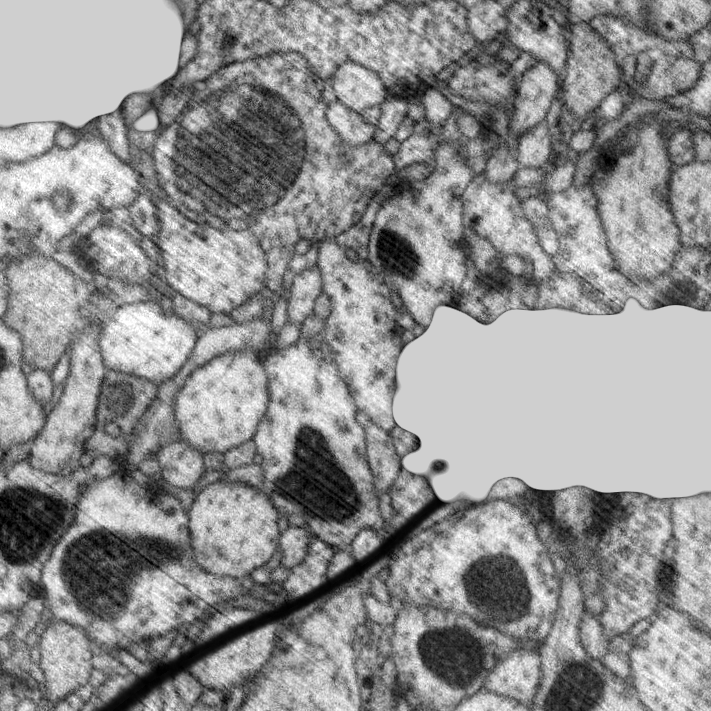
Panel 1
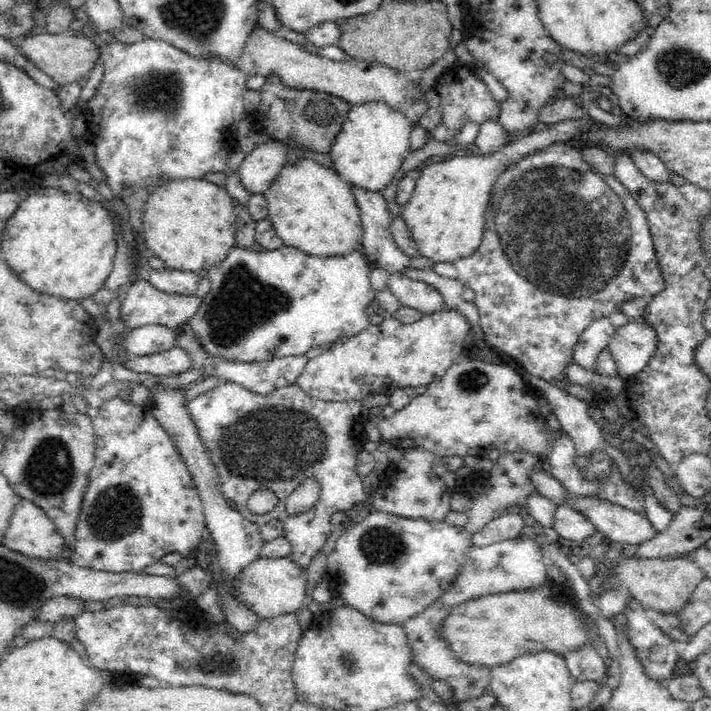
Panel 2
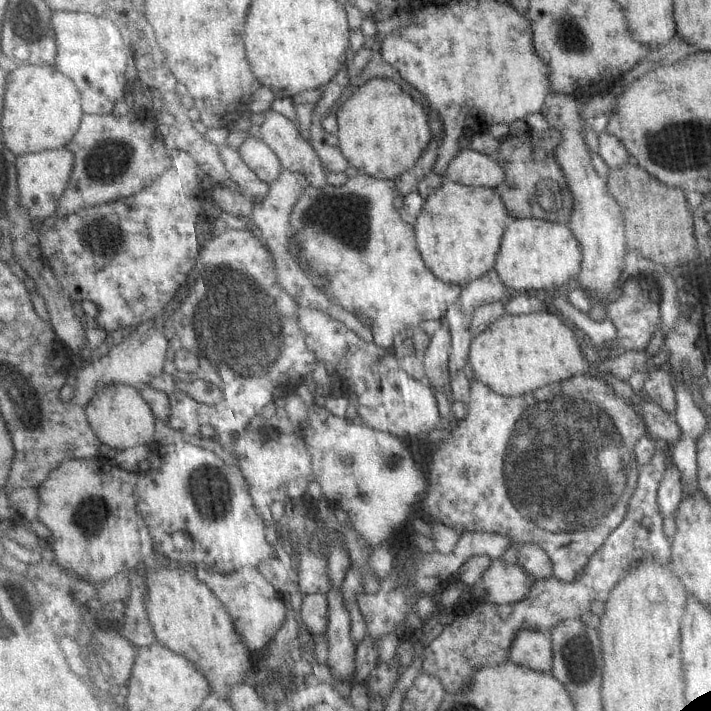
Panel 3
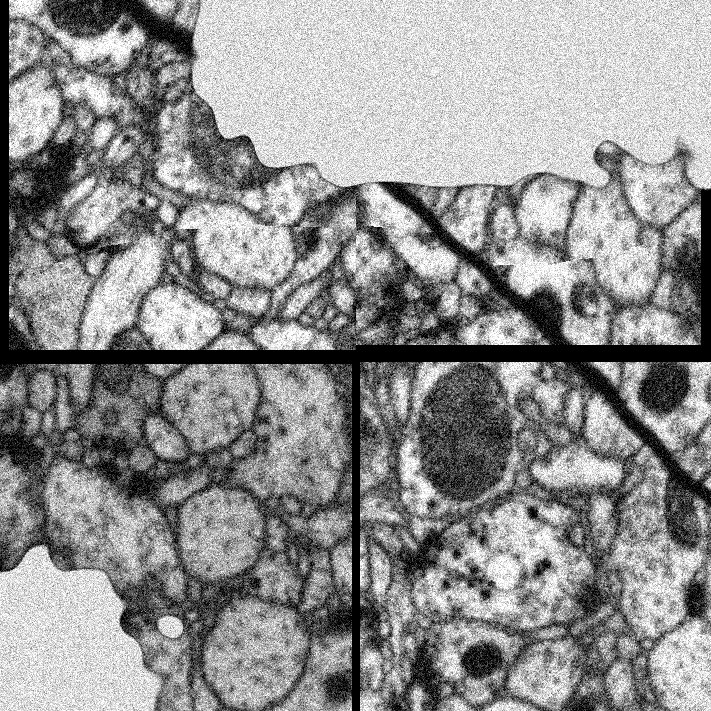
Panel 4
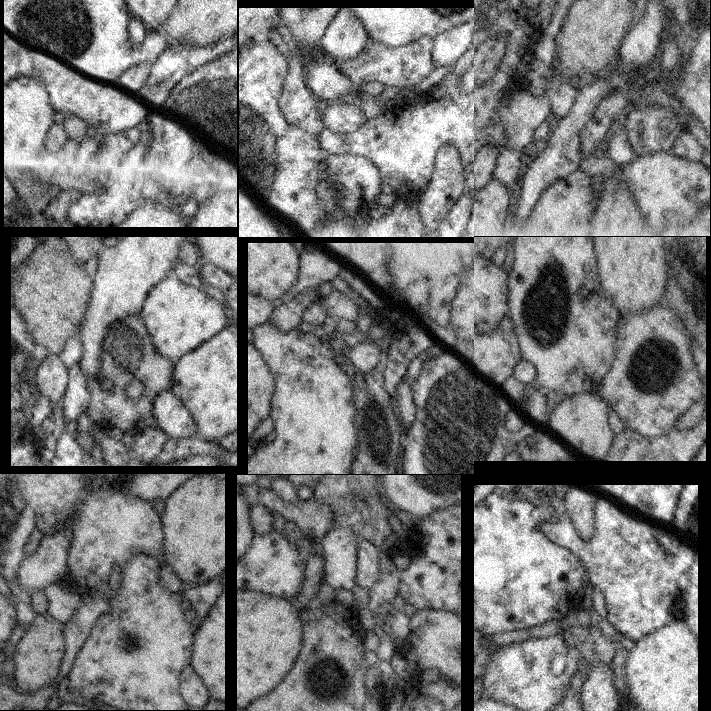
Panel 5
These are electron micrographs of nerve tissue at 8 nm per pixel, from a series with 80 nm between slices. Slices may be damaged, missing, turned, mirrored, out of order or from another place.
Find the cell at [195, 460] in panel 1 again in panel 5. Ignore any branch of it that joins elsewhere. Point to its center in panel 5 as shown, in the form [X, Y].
[170, 417]

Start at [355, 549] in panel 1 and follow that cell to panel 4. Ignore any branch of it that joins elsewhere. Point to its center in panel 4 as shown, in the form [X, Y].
[381, 565]

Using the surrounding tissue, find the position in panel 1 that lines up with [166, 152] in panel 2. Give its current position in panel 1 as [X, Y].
[158, 557]

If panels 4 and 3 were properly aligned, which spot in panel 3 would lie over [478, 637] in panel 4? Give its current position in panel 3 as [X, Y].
[123, 178]

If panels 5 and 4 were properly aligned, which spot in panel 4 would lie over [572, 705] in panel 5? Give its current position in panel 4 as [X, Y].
[590, 703]

